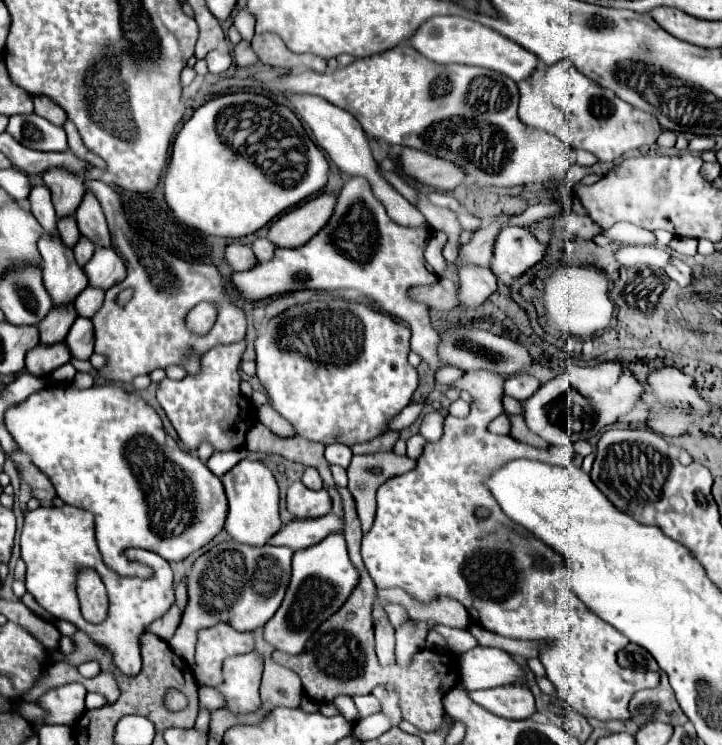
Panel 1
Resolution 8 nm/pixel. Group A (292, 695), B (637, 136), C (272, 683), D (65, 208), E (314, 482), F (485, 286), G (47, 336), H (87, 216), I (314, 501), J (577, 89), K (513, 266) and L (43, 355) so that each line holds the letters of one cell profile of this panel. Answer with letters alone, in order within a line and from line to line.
A C
B J
D
E
F
G
H
I
K
L

